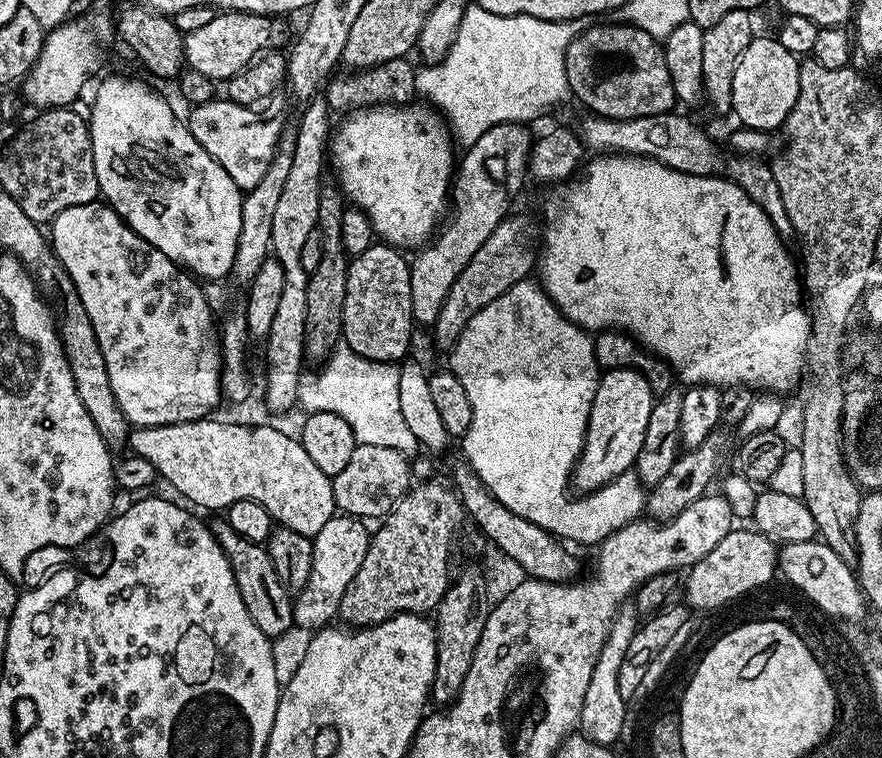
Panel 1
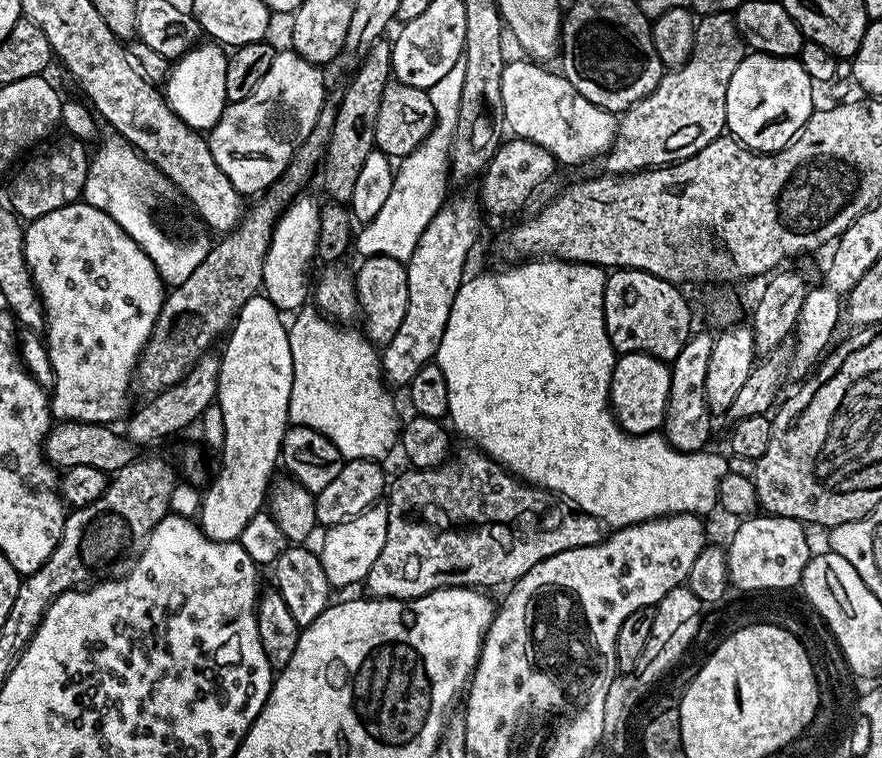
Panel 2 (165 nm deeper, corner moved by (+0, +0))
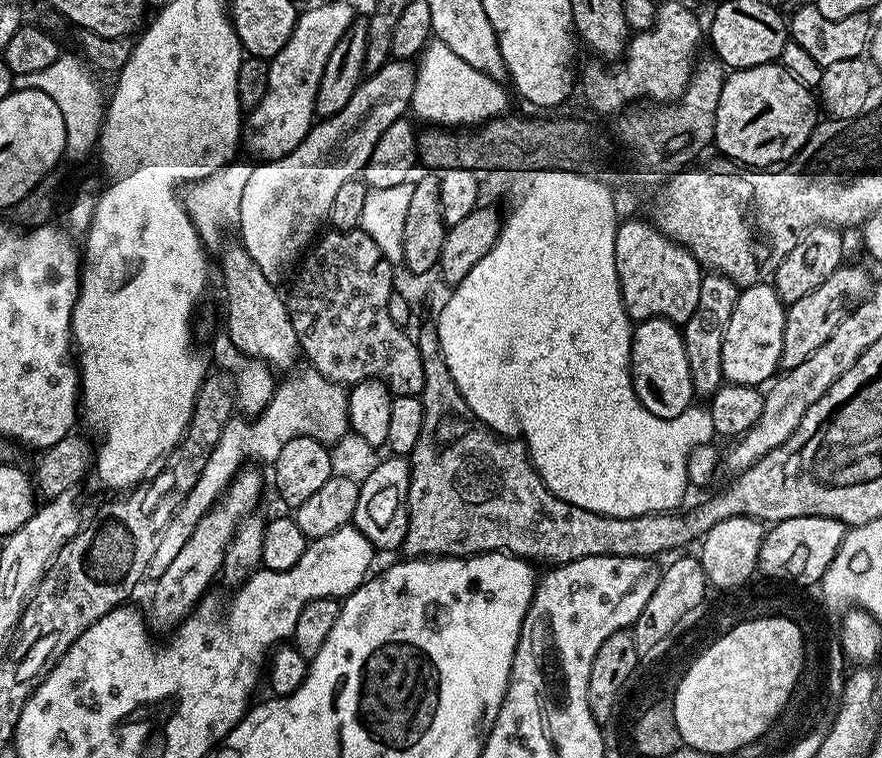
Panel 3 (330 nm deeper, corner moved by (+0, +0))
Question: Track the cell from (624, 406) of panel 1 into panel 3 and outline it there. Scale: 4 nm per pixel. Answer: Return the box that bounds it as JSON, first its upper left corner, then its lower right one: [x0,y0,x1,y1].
[632,320,694,420]

